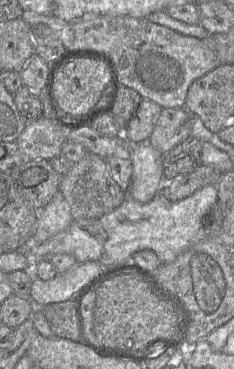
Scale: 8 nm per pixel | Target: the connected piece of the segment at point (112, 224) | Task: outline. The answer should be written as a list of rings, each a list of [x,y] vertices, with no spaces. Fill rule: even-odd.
[[[207,185],[199,190],[197,190],[192,195],[190,195],[180,201],[177,201],[177,202],[168,201],[161,193],[158,193],[148,203],[140,203],[140,202],[137,202],[136,200],[130,198],[129,196],[127,196],[125,198],[125,200],[123,201],[123,203],[119,207],[117,207],[114,211],[112,211],[111,213],[108,213],[106,215],[103,215],[103,216],[101,216],[99,218],[95,218],[95,219],[74,219],[73,222],[70,224],[70,226],[67,229],[52,236],[50,239],[46,240],[45,242],[35,243],[32,240],[32,241],[29,241],[22,249],[18,249],[17,251],[23,251],[29,259],[29,265],[32,265],[32,266],[38,260],[48,259],[48,257],[50,257],[53,254],[66,253],[66,254],[70,254],[70,255],[74,256],[77,263],[96,261],[96,262],[99,262],[103,267],[106,268],[110,265],[113,265],[113,264],[116,264],[116,263],[119,263],[122,261],[131,260],[132,256],[136,252],[142,251],[145,249],[150,249],[150,250],[154,251],[156,253],[157,257],[159,258],[159,260],[161,261],[161,263],[167,264],[167,263],[173,262],[182,252],[184,252],[189,247],[191,247],[192,245],[194,245],[195,243],[200,241],[202,238],[204,238],[204,221],[205,221],[206,217],[208,216],[208,214],[210,213],[210,211],[215,206],[215,204],[217,203],[217,199],[218,199],[217,193],[218,193],[218,190],[217,190],[216,185]]]

